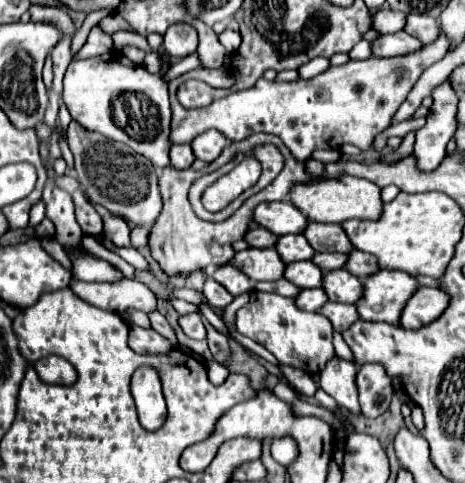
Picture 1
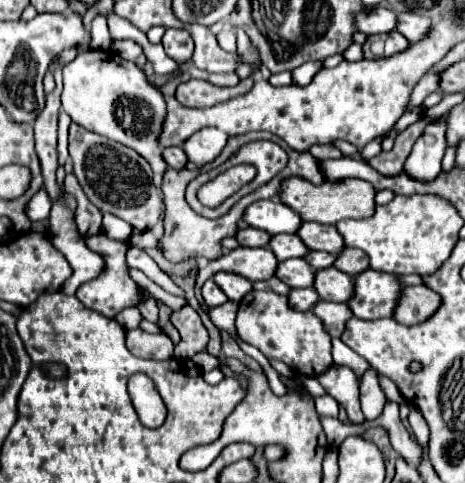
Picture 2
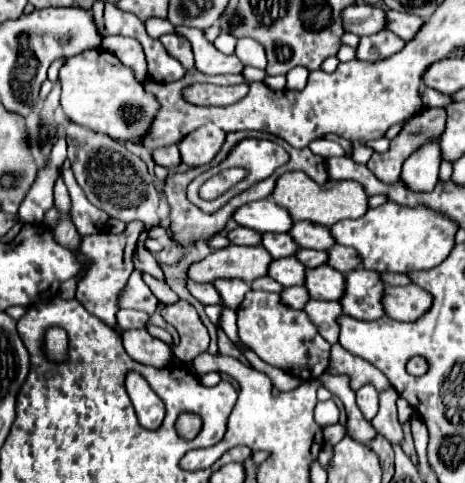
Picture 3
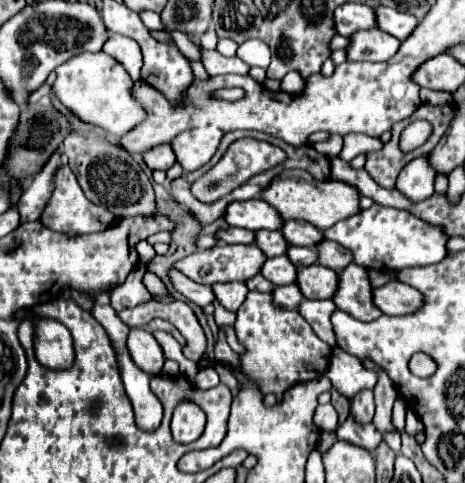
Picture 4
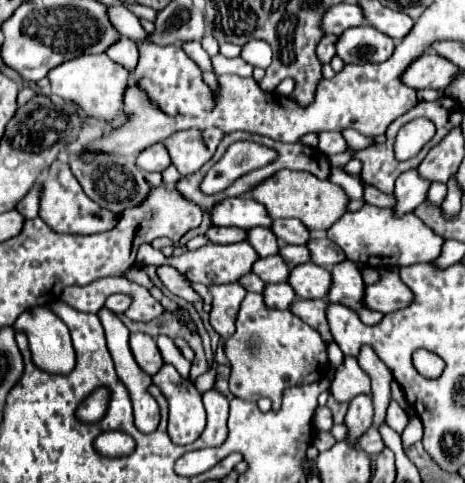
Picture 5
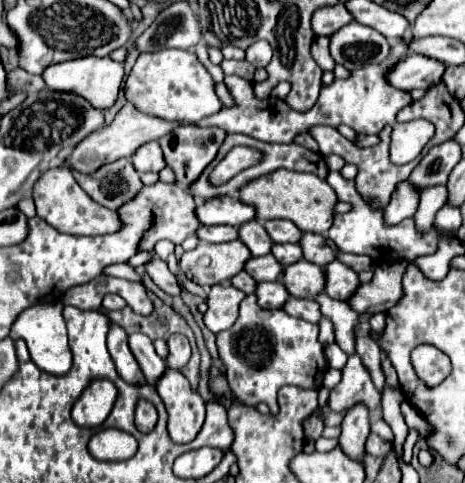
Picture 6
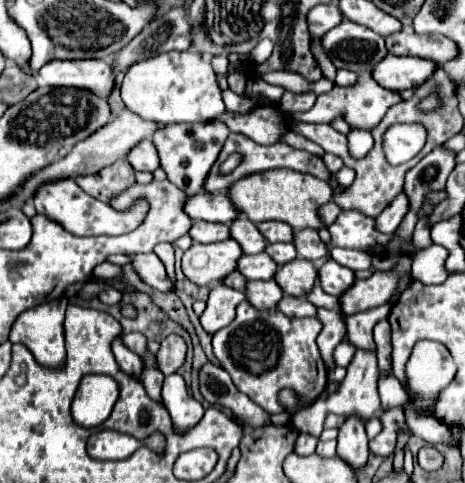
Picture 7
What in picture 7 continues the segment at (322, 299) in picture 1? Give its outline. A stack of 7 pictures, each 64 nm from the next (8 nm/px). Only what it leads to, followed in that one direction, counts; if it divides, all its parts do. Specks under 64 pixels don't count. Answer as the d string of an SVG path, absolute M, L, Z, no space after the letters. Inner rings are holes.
M248 282L246 284L246 298L248 302L252 302L252 306L264 310L264 308L276 308L276 304L282 300L284 292L282 288L274 282Z

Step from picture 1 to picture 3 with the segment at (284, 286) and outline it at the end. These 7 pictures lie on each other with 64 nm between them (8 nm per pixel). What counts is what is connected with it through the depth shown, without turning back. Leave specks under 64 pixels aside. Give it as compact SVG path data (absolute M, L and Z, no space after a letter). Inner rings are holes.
M262 276L260 280L254 280L250 286L252 286L254 290L270 290L270 292L282 292L282 290L284 290L284 286L278 284L276 280L272 280L270 276Z

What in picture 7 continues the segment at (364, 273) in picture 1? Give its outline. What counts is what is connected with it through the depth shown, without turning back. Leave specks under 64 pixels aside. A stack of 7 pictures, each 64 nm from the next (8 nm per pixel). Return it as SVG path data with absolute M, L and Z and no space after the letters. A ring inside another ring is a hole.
M310 228L308 230L298 230L296 232L296 250L298 250L298 256L306 258L306 260L322 260L328 256L328 248L326 244L320 240L318 232L312 232Z

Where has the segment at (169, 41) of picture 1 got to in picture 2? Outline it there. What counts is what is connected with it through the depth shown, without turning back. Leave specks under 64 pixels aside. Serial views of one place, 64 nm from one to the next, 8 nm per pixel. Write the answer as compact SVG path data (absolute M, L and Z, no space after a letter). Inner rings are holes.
M168 28L164 32L162 38L162 46L166 50L166 54L176 60L178 64L186 64L192 58L192 50L194 50L194 42L192 36L186 30L176 30L176 28Z

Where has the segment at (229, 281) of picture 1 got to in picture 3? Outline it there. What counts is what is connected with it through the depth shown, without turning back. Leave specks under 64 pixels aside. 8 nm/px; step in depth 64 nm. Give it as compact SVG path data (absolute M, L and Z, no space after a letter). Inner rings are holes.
M218 278L216 282L214 282L214 286L216 286L216 290L220 292L220 296L222 296L222 302L228 306L228 308L232 308L232 310L236 310L238 306L240 306L240 302L244 300L244 296L246 296L246 292L250 290L250 286L244 282L244 280L238 280L238 278Z

